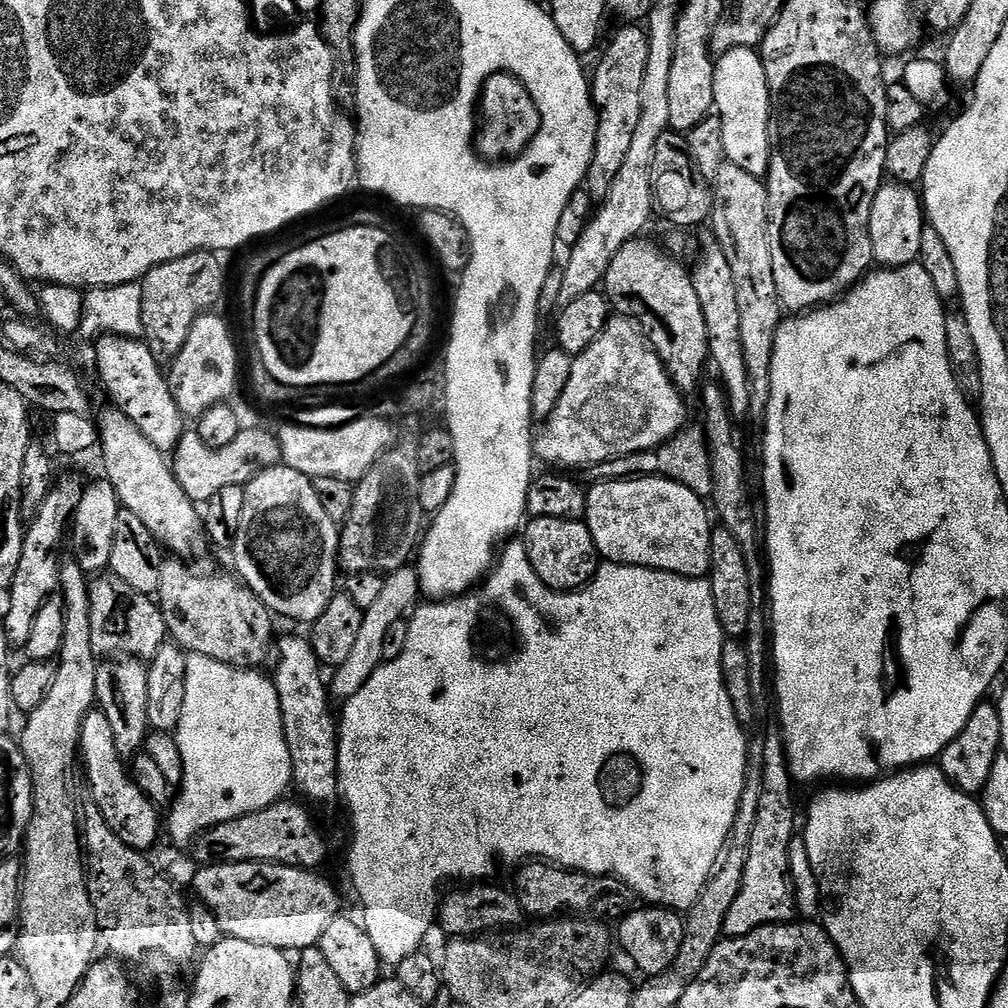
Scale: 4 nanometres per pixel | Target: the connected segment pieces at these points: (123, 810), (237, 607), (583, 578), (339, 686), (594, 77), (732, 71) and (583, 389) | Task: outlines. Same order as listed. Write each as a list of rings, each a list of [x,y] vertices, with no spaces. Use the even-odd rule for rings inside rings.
[[[93,710],[86,714],[80,731],[78,760],[82,768],[84,764],[84,776],[88,779],[88,792],[92,795],[89,796],[91,803],[96,804],[102,818],[106,818],[106,826],[110,826],[110,830],[114,830],[114,834],[118,838],[122,838],[122,842],[126,842],[126,846],[135,848],[138,852],[147,853],[149,851],[148,843],[156,836],[156,812],[158,812],[158,808],[157,805],[150,802],[150,798],[146,798],[146,794],[142,794],[142,790],[138,790],[138,786],[132,780],[126,762],[121,759],[118,748],[114,746],[114,729],[110,726],[104,712]]]
[[[168,558],[160,571],[158,603],[163,611],[164,621],[168,623],[169,637],[179,644],[185,653],[214,658],[214,662],[222,662],[235,668],[256,670],[264,666],[260,664],[267,660],[269,663],[274,652],[274,613],[235,575],[227,576],[224,572],[195,572],[188,564],[191,563],[180,558]]]
[[[529,519],[522,532],[522,543],[528,552],[530,566],[534,566],[534,574],[556,592],[574,592],[583,588],[596,577],[596,569],[602,563],[587,524],[578,520]]]
[[[405,566],[387,573],[384,576],[384,585],[380,597],[369,608],[364,609],[364,621],[354,637],[354,646],[342,666],[338,666],[330,676],[330,692],[337,701],[349,700],[366,682],[370,682],[370,674],[378,670],[385,663],[384,651],[386,650],[386,634],[394,626],[394,622],[405,619],[417,607],[421,599],[420,573],[415,567]]]
[[[628,22],[620,28],[603,45],[599,53],[600,65],[596,73],[591,73],[590,87],[592,98],[596,102],[598,113],[598,130],[594,142],[594,158],[588,171],[586,191],[593,201],[603,202],[610,188],[614,186],[614,178],[618,178],[618,170],[630,150],[632,139],[638,127],[638,118],[642,114],[642,82],[646,79],[646,62],[650,55],[650,42],[647,31],[635,23]]]
[[[739,48],[722,54],[714,70],[715,115],[722,122],[722,146],[725,159],[742,170],[758,177],[768,173],[770,146],[770,118],[772,99],[766,82],[764,60],[754,48]]]
[[[613,315],[606,330],[598,334],[594,346],[573,359],[570,382],[566,382],[566,390],[562,390],[558,406],[554,406],[550,418],[543,421],[541,428],[544,429],[535,433],[535,459],[545,460],[548,464],[561,464],[564,467],[561,469],[564,470],[588,470],[595,465],[604,464],[607,460],[657,448],[685,427],[684,400],[685,397],[674,386],[664,369],[664,363],[656,357],[640,329],[625,316]]]

